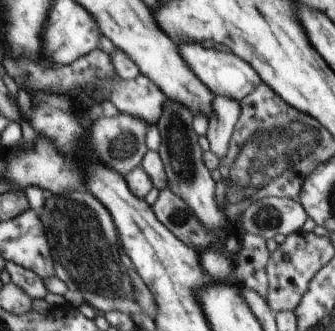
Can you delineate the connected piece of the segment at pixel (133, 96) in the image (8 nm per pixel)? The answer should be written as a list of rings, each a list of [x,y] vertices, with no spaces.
[[[100,47],[66,66],[47,66],[31,60],[27,74],[29,74],[29,84],[25,88],[29,88],[29,93],[33,95],[40,91],[57,95],[73,94],[77,89],[85,89],[97,102],[110,101],[120,113],[137,118],[149,126],[156,125],[160,120],[163,106],[168,100],[165,94],[142,73],[133,80],[121,79],[114,70],[110,56]]]

